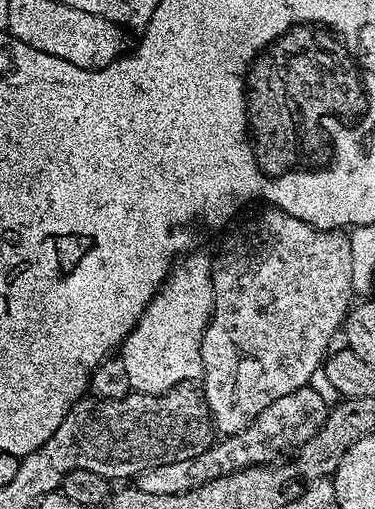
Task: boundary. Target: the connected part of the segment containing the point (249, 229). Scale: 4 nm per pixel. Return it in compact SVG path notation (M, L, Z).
M263 208L256 218L251 218L248 222L243 222L227 239L223 242L223 247L219 250L219 255L214 255L211 264L211 279L213 280L213 292L215 293L215 307L211 313L211 322L207 326L206 332L203 334L203 343L201 344L201 360L203 361L203 377L201 379L201 393L204 398L207 399L207 406L211 410L211 420L212 423L220 435L230 436L232 434L239 434L246 426L253 421L256 416L261 412L265 412L265 408L269 408L269 404L273 404L273 400L281 400L281 396L289 396L289 392L297 392L301 387L308 385L312 381L311 377L314 374L318 375L320 373L321 367L328 357L329 349L327 350L327 345L335 338L335 333L340 333L341 327L344 325L347 311L351 309L353 305L353 295L351 289L353 288L353 252L351 251L351 240L350 237L343 230L319 230L315 226L310 226L305 224L305 220L300 218L294 218L285 213L284 210L276 210L274 208Z

